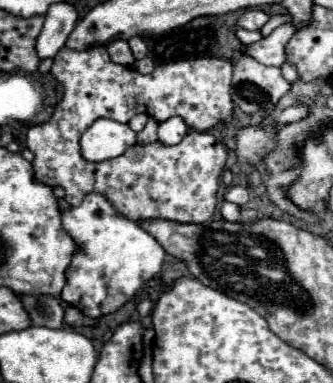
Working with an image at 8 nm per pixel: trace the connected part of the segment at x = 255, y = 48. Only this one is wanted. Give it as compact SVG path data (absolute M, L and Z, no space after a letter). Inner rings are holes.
M284 23L284 25L276 27L268 37L248 45L246 47L246 55L254 57L262 65L280 67L286 61L286 57L284 57L284 45L294 35L294 31L296 31L296 27L292 23Z

